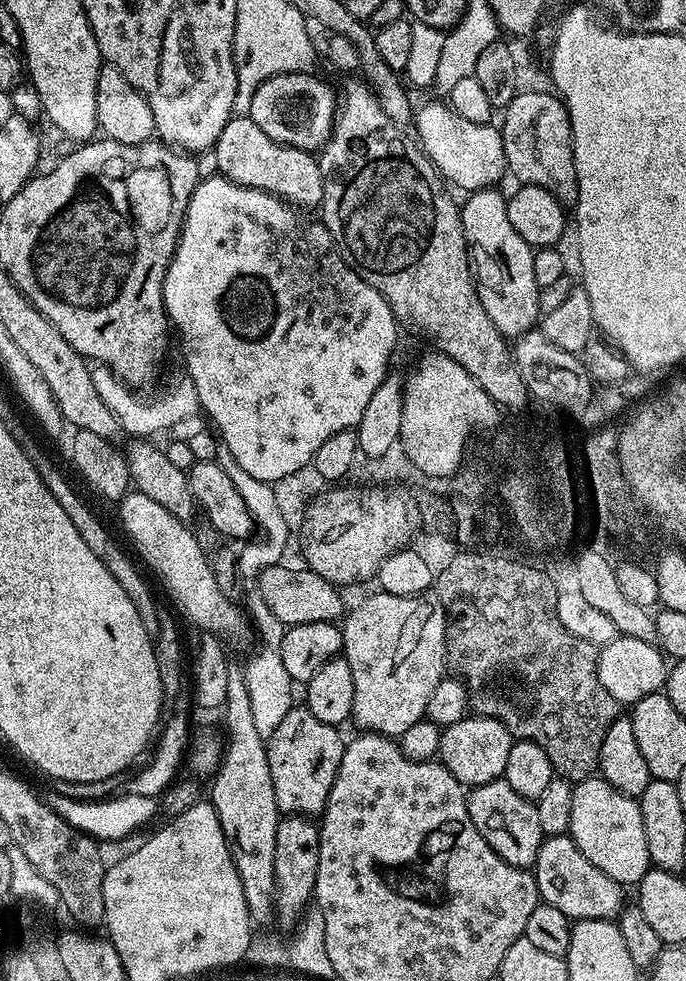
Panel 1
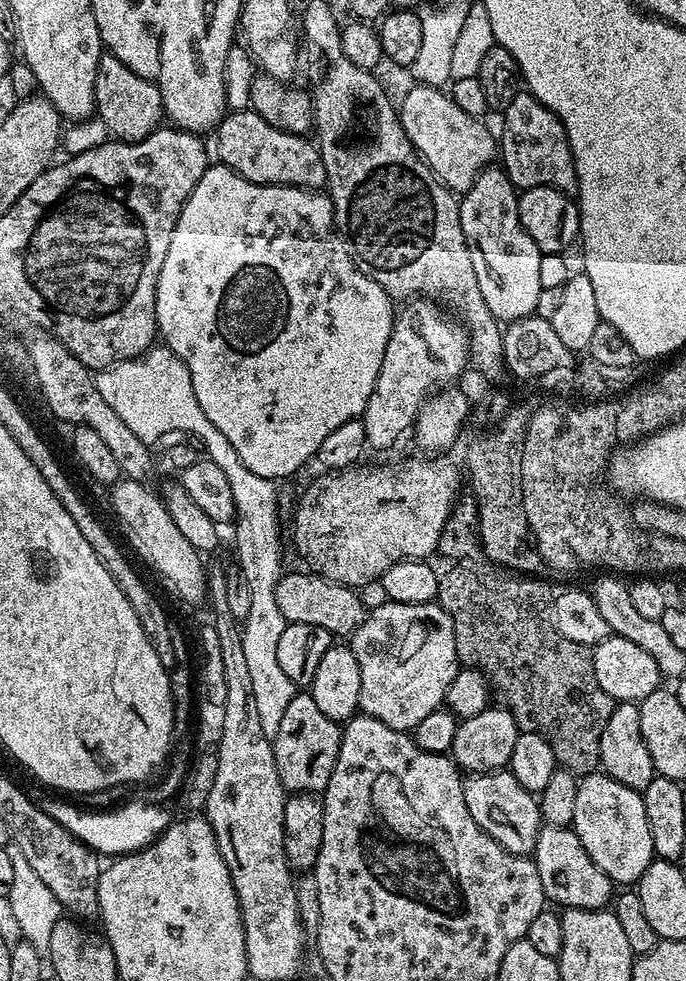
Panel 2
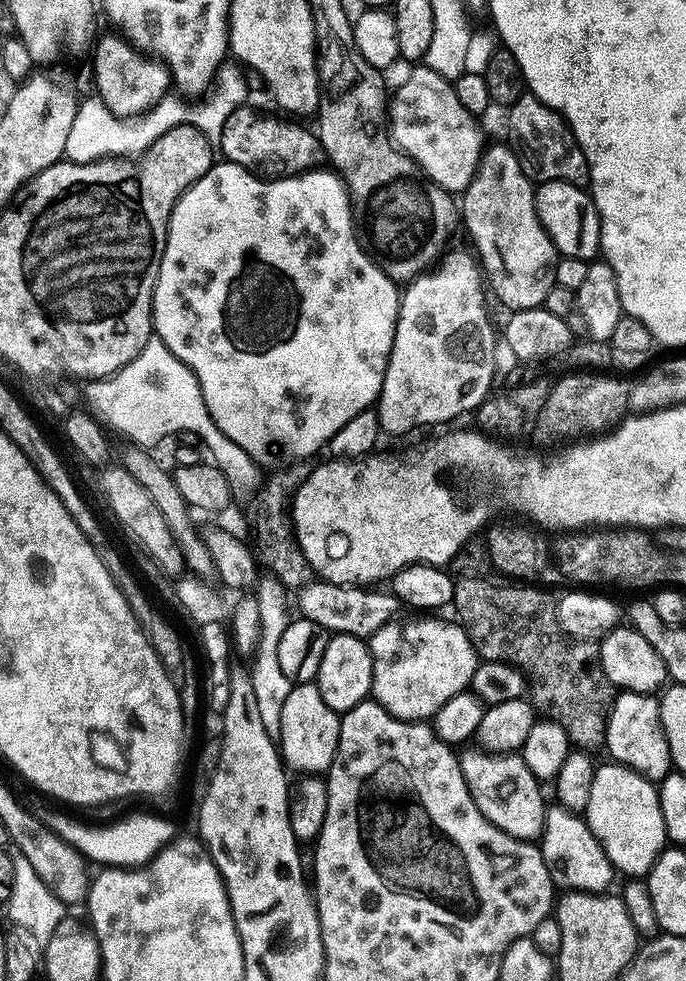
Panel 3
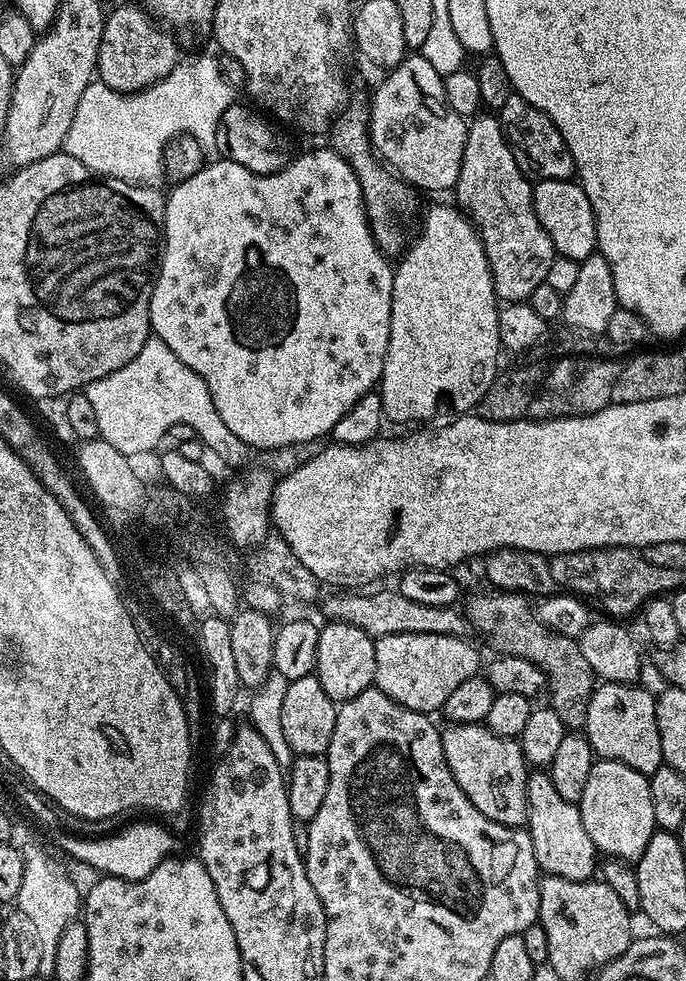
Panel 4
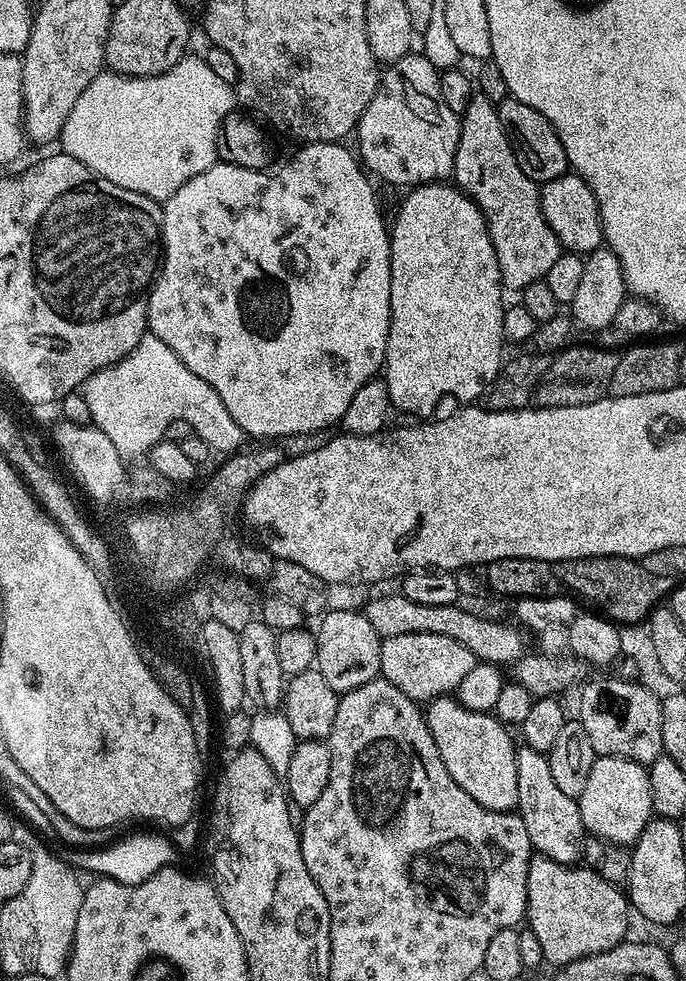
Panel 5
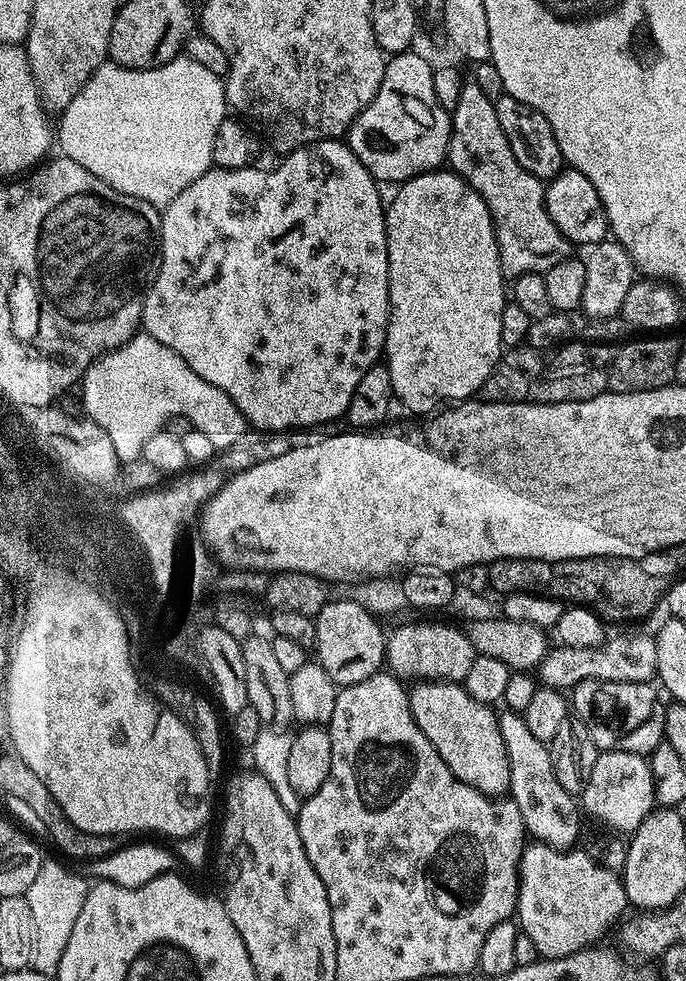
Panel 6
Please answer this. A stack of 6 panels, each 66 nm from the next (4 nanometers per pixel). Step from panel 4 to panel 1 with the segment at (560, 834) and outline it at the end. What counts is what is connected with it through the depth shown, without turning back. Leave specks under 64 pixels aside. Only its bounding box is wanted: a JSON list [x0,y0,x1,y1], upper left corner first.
[534,835,626,921]

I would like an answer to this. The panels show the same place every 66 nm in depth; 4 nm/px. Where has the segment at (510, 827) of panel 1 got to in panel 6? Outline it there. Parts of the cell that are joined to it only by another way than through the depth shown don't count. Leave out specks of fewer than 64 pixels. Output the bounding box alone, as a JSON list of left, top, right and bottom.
[408,680,510,797]

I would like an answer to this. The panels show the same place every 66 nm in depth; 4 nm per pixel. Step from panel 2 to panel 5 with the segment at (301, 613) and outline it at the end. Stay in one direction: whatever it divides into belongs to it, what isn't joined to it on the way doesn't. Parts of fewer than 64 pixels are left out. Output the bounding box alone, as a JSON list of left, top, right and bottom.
[362,594,526,666]

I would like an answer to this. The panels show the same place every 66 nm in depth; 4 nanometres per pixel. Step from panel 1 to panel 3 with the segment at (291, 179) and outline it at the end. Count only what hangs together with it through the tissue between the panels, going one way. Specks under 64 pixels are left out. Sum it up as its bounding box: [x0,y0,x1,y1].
[218,106,322,178]

